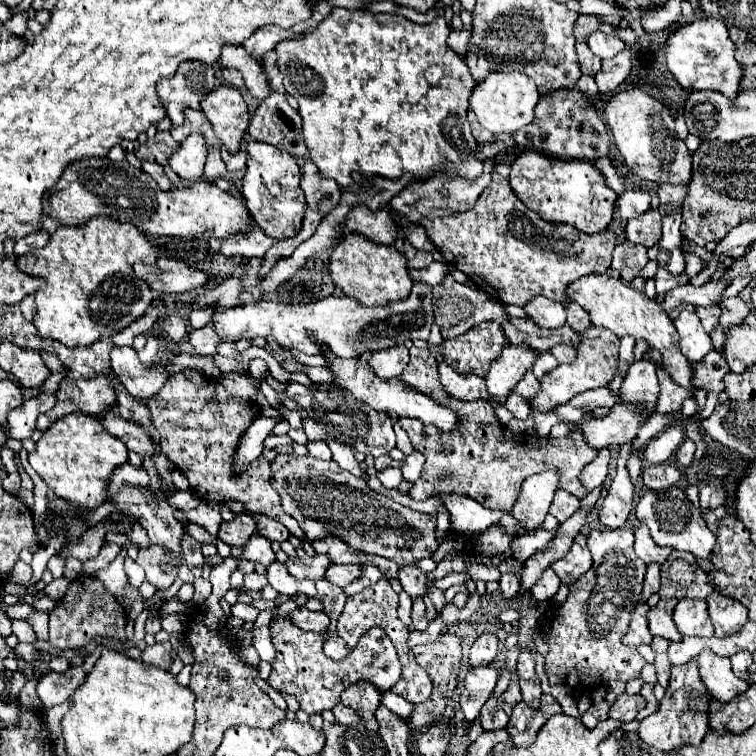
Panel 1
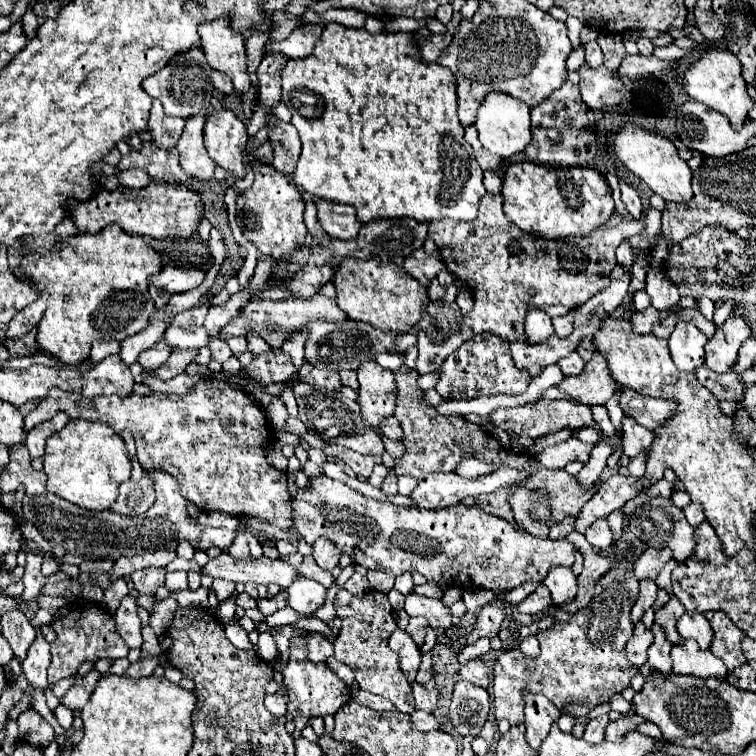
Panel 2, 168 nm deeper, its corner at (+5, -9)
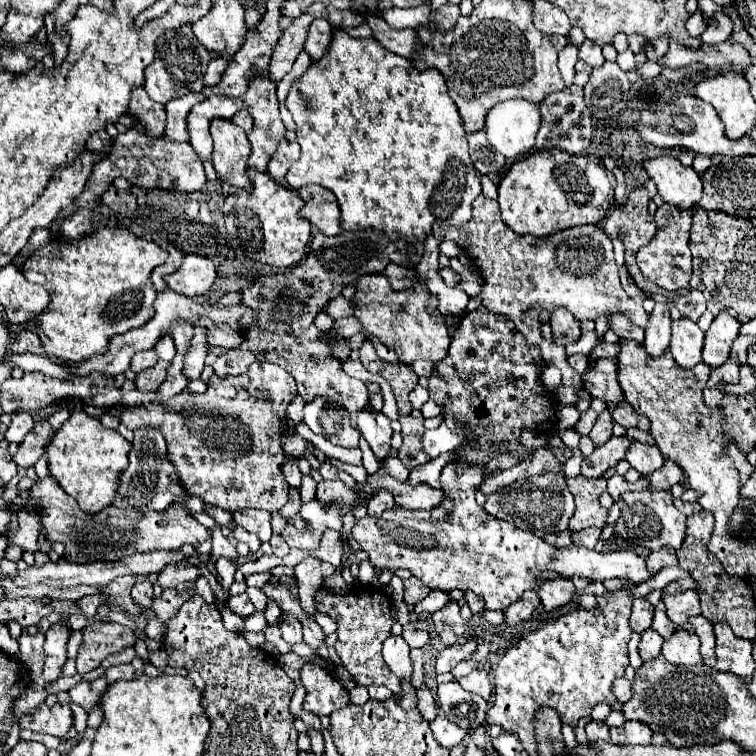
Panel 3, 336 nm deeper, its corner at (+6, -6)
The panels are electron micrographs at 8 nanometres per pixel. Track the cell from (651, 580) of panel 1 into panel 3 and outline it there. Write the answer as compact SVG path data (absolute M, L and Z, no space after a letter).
M638 597L634 599L634 605L632 605L632 615L630 615L630 627L638 633L646 631L652 623L652 615L654 615L654 607L644 599L644 597Z

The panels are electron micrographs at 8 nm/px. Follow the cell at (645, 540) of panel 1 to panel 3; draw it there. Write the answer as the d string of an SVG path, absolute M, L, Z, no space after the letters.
M662 547L658 551L652 551L648 557L646 557L646 567L650 569L650 573L658 573L662 567L668 567L668 565L676 565L676 551L672 547Z

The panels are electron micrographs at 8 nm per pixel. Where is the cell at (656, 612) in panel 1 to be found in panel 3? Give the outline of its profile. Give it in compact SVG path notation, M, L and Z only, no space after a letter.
M684 591L684 593L676 593L676 595L664 595L662 601L664 601L664 605L666 605L666 615L668 615L668 619L670 619L676 627L690 631L688 617L700 615L700 605L698 605L698 595L696 595L696 591Z

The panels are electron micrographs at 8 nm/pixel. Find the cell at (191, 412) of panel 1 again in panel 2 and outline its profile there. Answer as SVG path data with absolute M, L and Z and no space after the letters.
M203 380L197 384L189 394L177 396L177 394L149 394L149 396L95 396L85 398L73 392L63 392L59 388L51 388L47 398L43 398L37 408L33 408L25 416L25 430L35 428L35 424L41 424L45 420L51 420L57 412L67 412L69 418L85 418L85 420L99 420L109 424L117 434L127 430L133 434L139 462L143 470L163 470L171 474L179 482L181 494L193 502L197 508L205 512L225 512L231 516L257 516L261 520L267 520L275 524L277 528L285 530L291 526L291 506L289 506L289 492L287 492L287 474L275 470L267 462L267 450L269 442L273 442L271 426L265 418L263 408L259 408L251 396L229 382L221 380Z

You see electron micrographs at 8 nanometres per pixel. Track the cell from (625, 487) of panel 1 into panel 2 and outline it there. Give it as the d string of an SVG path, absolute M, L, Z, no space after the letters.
M605 518L591 524L591 528L587 528L583 536L597 550L607 550L611 546L611 530L609 530L609 524L607 524Z

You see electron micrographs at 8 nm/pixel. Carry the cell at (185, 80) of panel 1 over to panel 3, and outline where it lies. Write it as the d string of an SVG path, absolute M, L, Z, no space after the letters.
M186 23L158 39L156 59L144 71L144 89L158 103L166 103L170 101L170 97L198 93L204 87L204 73L206 73L210 59L212 59L210 53L206 53L206 49L196 41L192 27Z

